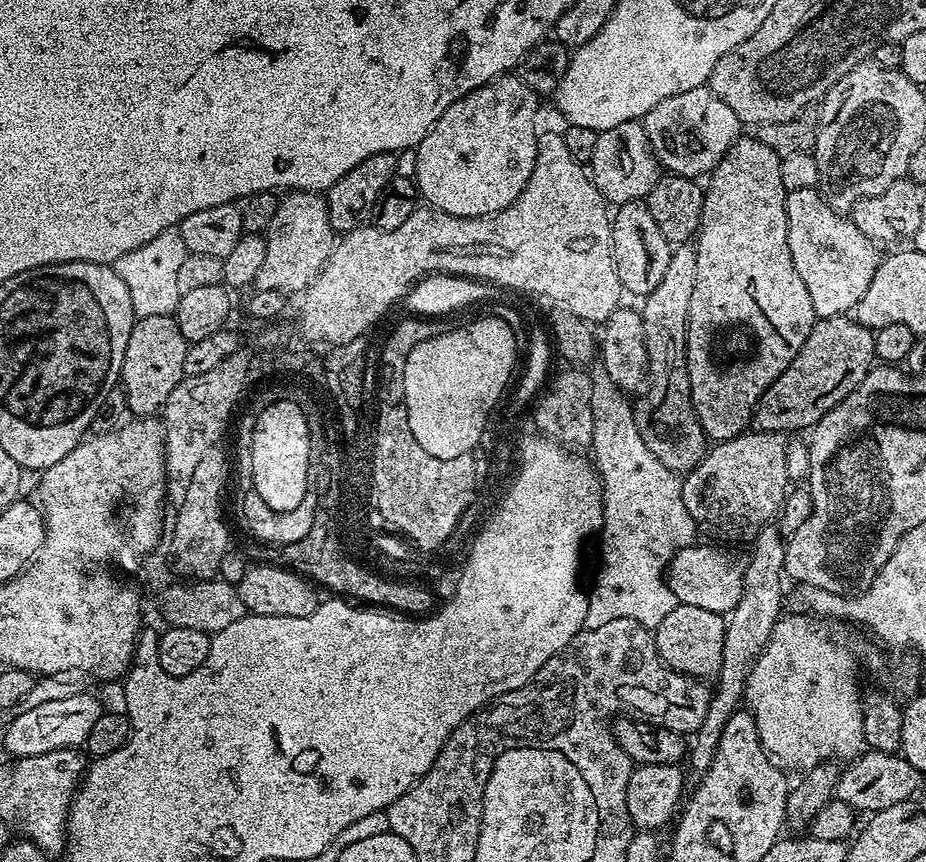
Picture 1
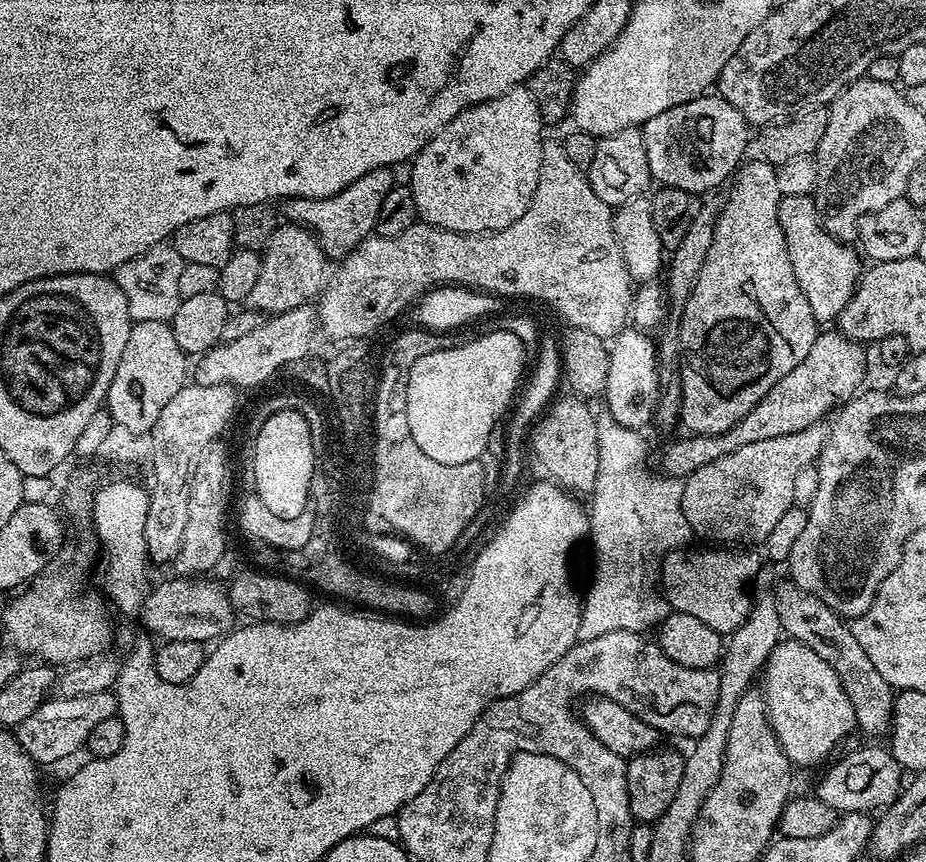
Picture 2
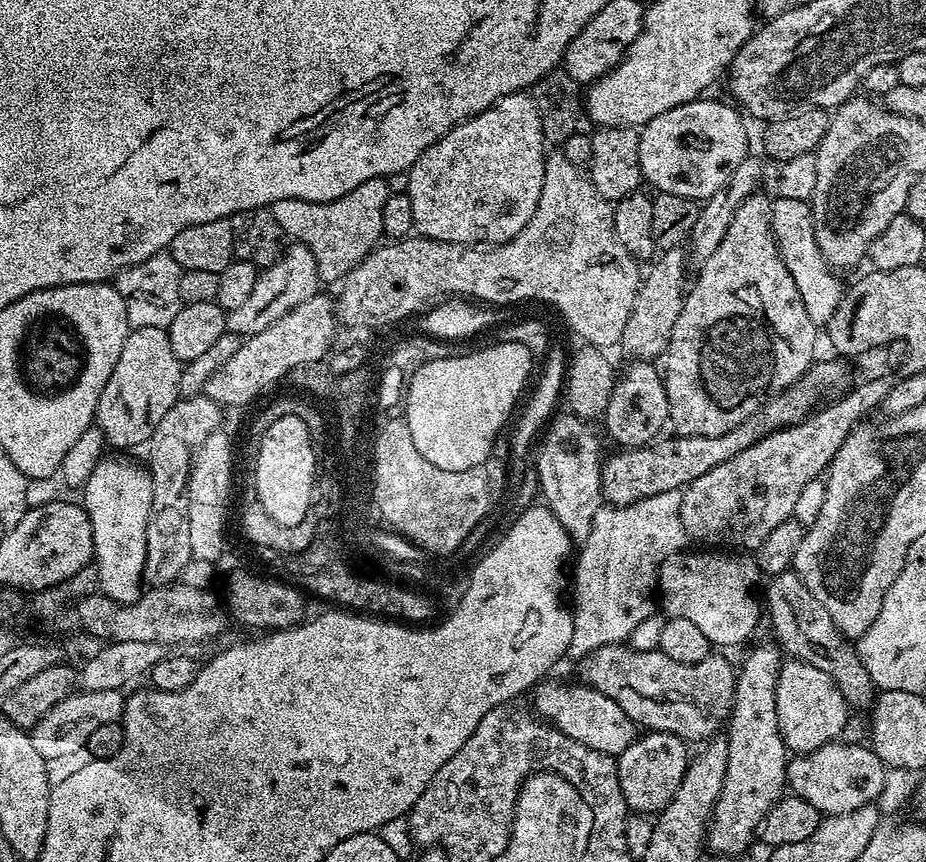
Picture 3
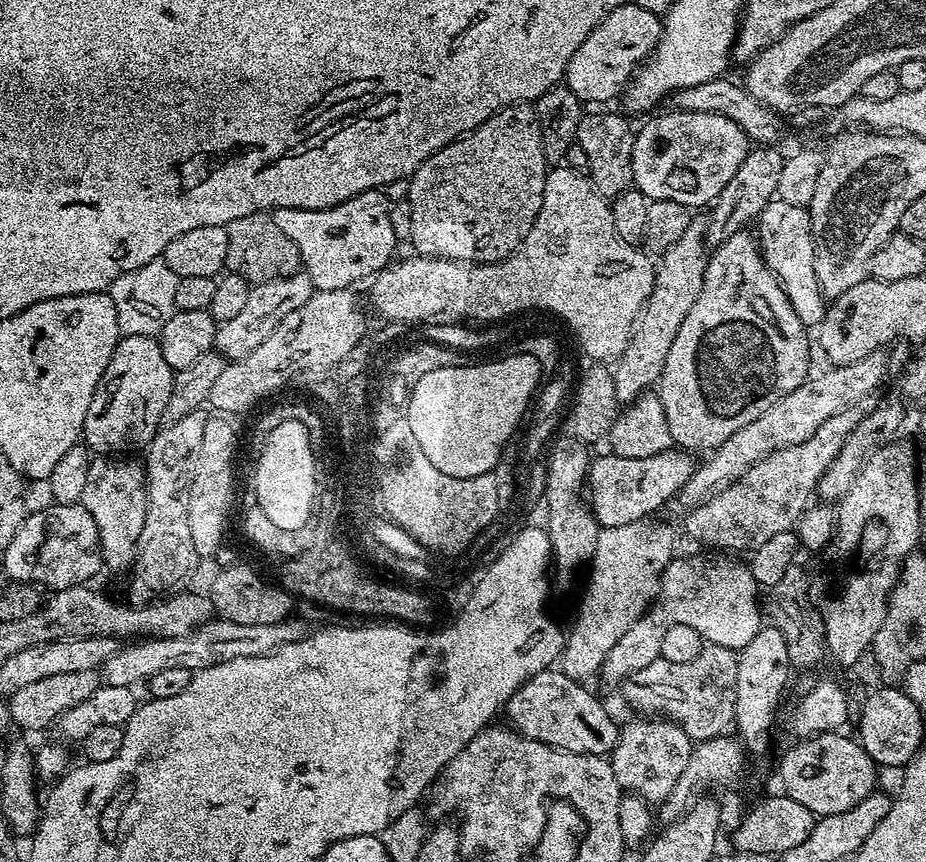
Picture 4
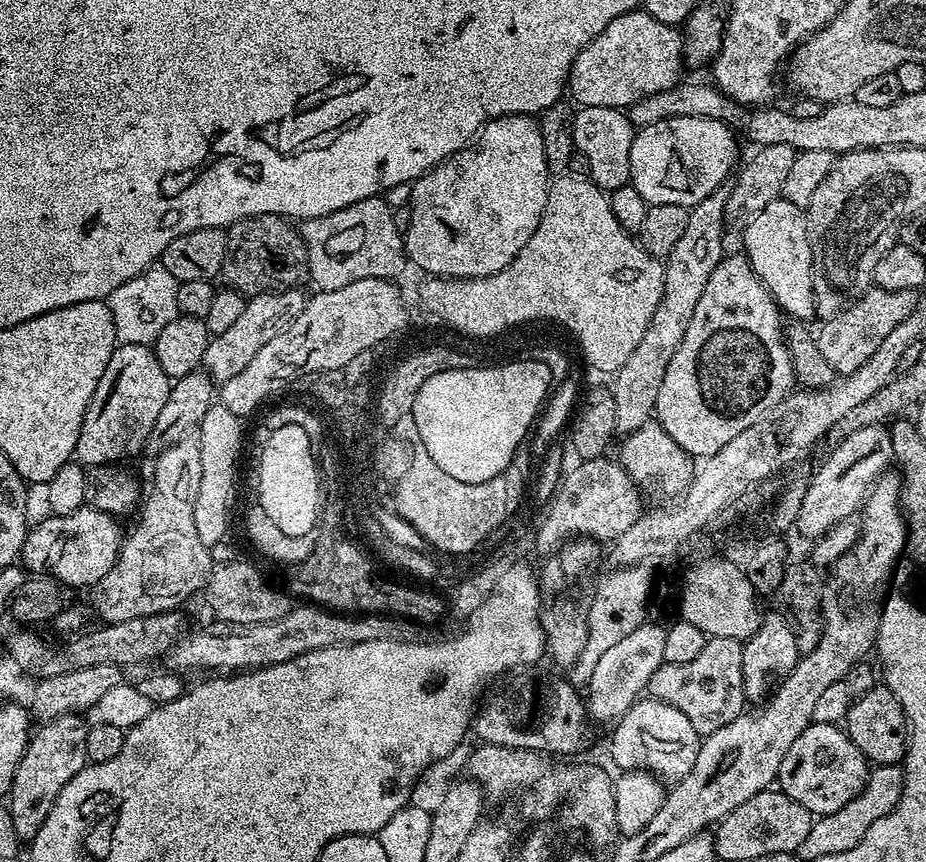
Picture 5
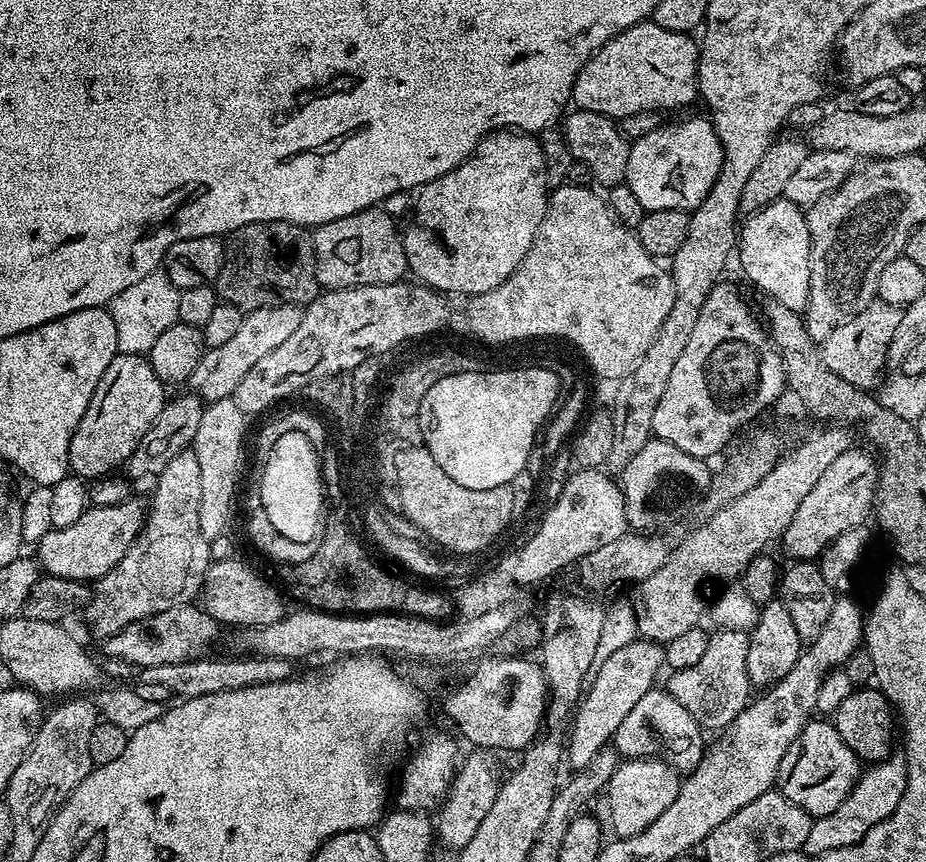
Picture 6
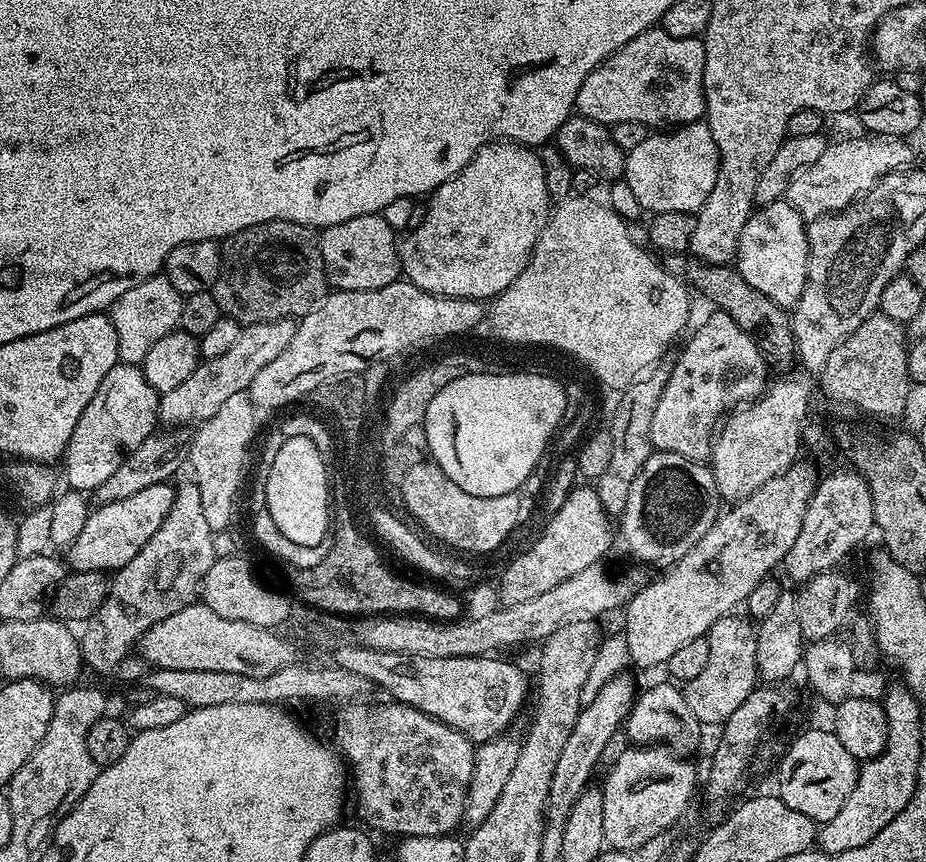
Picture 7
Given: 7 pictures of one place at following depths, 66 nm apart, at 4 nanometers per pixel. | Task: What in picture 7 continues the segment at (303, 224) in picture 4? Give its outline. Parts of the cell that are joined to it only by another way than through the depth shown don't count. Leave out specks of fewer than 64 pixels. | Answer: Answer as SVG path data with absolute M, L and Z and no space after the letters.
M383 215L359 216L350 218L350 222L338 222L323 229L318 239L324 274L333 289L341 292L378 290L401 279L398 232L384 221Z

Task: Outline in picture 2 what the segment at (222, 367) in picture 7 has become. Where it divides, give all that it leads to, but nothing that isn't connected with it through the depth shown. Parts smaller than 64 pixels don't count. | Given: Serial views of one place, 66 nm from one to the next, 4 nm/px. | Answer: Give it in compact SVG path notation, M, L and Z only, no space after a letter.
M295 222L281 223L262 249L262 270L254 290L250 290L247 307L260 314L279 314L315 301L326 284L324 264L324 249L309 228Z

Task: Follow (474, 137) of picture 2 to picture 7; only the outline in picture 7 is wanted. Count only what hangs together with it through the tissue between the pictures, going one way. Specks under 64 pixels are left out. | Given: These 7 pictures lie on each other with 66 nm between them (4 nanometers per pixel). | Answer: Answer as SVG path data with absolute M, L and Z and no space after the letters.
M489 142L478 149L474 158L458 174L442 182L427 197L428 209L424 221L417 223L403 237L400 249L400 266L403 275L414 286L435 296L458 299L491 300L500 295L506 286L522 274L532 258L532 251L540 231L548 220L550 199L543 174L539 151L527 144L515 142Z

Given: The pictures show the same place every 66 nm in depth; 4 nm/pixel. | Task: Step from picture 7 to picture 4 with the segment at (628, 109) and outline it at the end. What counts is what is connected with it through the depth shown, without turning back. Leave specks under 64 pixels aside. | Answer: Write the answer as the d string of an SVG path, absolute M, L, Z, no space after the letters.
M626 2L610 10L610 14L606 14L606 18L602 18L590 34L586 34L586 42L574 50L564 71L563 83L588 106L604 106L600 104L614 99L616 95L617 99L636 75L636 69L656 49L661 27L662 20L657 13L642 10L642 6L634 2Z

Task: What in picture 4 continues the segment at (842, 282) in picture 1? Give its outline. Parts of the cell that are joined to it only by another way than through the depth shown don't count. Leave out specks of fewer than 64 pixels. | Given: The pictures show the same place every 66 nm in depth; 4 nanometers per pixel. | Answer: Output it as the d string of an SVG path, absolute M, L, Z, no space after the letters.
M773 198L761 210L759 224L760 253L786 290L794 312L805 326L819 326L824 317L826 297L814 274L815 246L812 241L812 218L809 209L805 206L794 206L794 202Z

